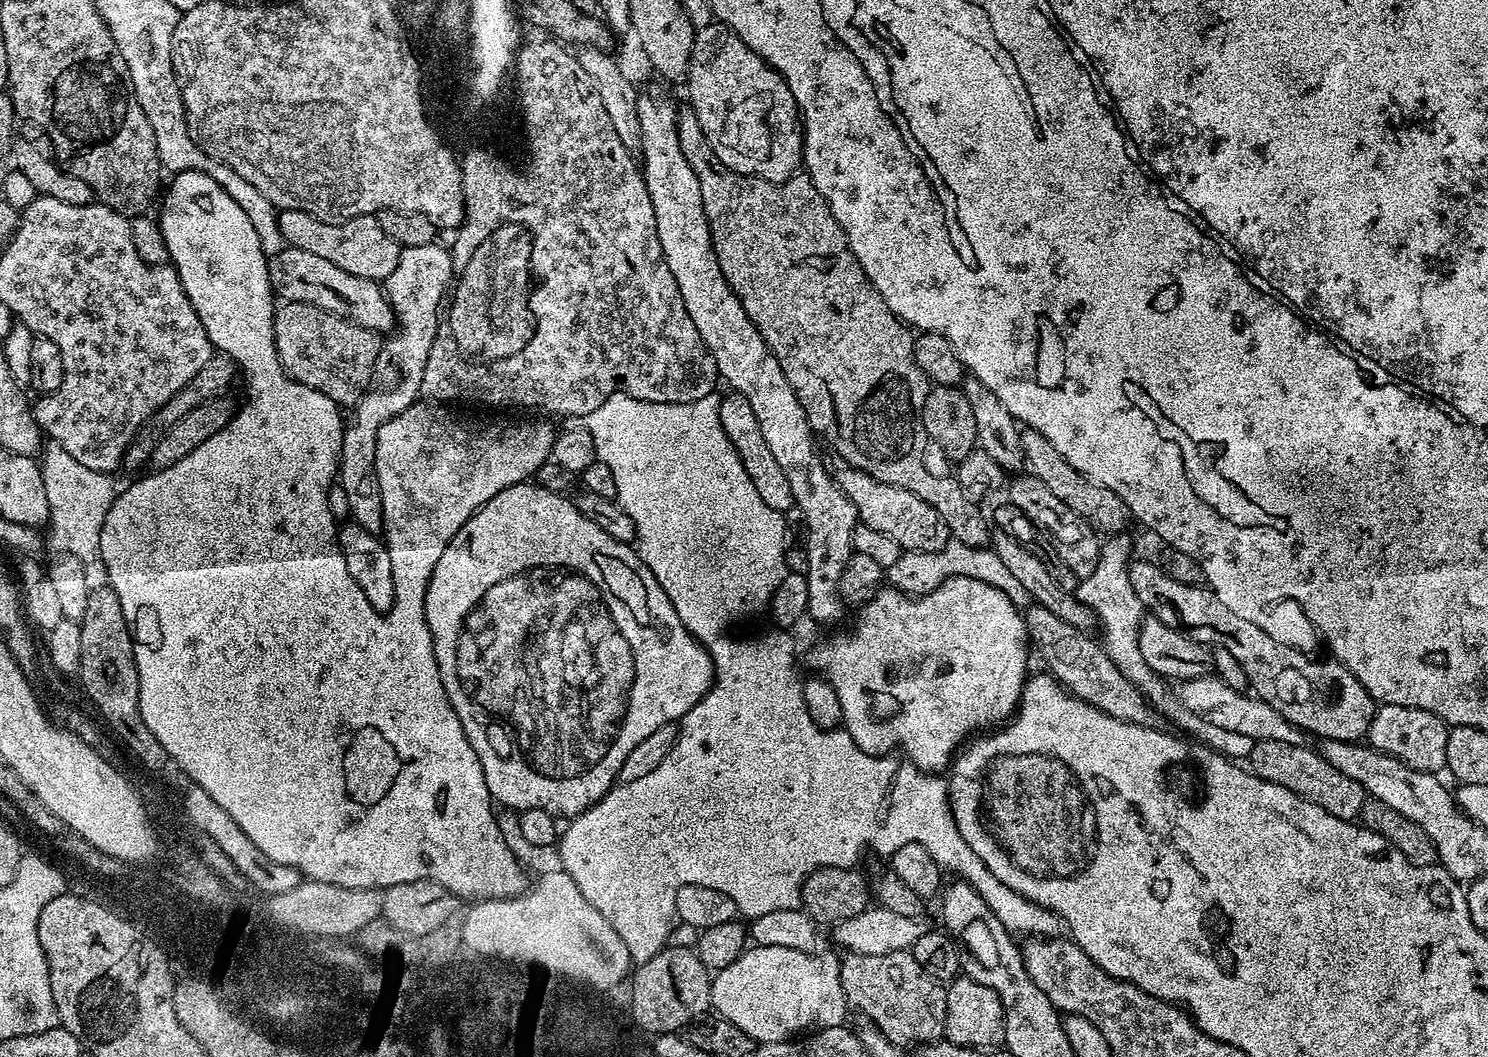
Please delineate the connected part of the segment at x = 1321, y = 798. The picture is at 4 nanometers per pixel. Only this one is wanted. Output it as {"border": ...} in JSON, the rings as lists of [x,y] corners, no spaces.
{"border":[[[1273,739],[1255,741],[1249,749],[1248,766],[1256,776],[1264,781],[1284,786],[1308,802],[1314,802],[1326,810],[1326,814],[1334,814],[1334,818],[1355,821],[1359,817],[1366,799],[1364,787],[1354,778],[1334,770],[1330,762],[1326,762],[1313,747],[1293,746],[1288,742]]]}

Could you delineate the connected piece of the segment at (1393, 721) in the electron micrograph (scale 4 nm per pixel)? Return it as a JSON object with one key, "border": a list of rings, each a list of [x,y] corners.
{"border":[[[1382,704],[1376,709],[1368,727],[1367,743],[1398,758],[1406,766],[1423,772],[1439,773],[1446,765],[1446,738],[1449,725],[1442,718],[1430,714],[1430,710],[1418,710],[1414,706]]]}

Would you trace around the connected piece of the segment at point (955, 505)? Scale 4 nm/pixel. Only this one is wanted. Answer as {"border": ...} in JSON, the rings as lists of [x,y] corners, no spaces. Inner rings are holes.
{"border":[[[691,106],[679,109],[676,125],[678,126],[678,142],[682,142],[682,154],[686,154],[686,162],[690,162],[690,170],[694,170],[698,178],[698,186],[702,186],[702,206],[706,210],[708,229],[712,235],[712,245],[714,254],[718,258],[718,266],[722,266],[722,274],[734,290],[736,297],[742,302],[750,322],[754,322],[758,334],[762,334],[766,346],[774,354],[774,358],[778,358],[778,366],[782,366],[782,374],[786,374],[786,382],[790,382],[794,394],[798,394],[798,402],[802,402],[802,410],[806,410],[806,418],[810,422],[813,433],[822,440],[824,436],[825,442],[832,444],[833,450],[844,459],[841,461],[847,467],[862,470],[878,482],[886,482],[890,486],[902,486],[902,490],[910,490],[910,494],[918,494],[922,502],[930,502],[930,506],[934,506],[934,510],[940,515],[940,520],[946,522],[946,526],[952,531],[953,540],[970,547],[985,547],[990,540],[990,524],[987,519],[984,521],[984,516],[980,513],[981,505],[970,499],[966,490],[962,490],[955,475],[934,478],[930,470],[926,470],[924,451],[929,438],[922,422],[922,410],[930,391],[930,381],[915,361],[913,329],[893,314],[890,306],[886,306],[882,294],[878,294],[878,290],[874,290],[874,286],[866,278],[858,258],[848,247],[848,236],[842,230],[842,226],[838,226],[826,198],[818,194],[814,182],[806,174],[797,174],[791,176],[786,182],[775,184],[757,176],[743,176],[714,162],[712,148],[706,142],[706,134],[702,134],[702,126],[698,126],[698,118]]]}

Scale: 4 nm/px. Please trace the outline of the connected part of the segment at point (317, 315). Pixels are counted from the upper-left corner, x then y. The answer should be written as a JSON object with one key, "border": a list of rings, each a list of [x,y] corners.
{"border":[[[302,302],[281,303],[274,318],[276,353],[285,372],[299,384],[310,386],[337,406],[355,406],[373,387],[376,359],[382,356],[382,340],[369,328],[363,328],[318,306]]]}

